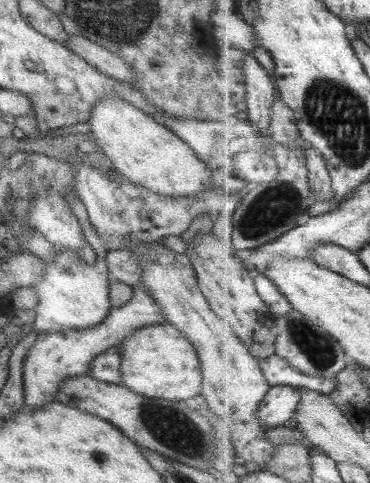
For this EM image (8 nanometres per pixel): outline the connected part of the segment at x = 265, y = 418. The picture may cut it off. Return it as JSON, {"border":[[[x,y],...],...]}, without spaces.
{"border":[[[277,385],[267,393],[261,403],[259,418],[270,428],[287,424],[297,414],[302,394],[298,387]]]}

